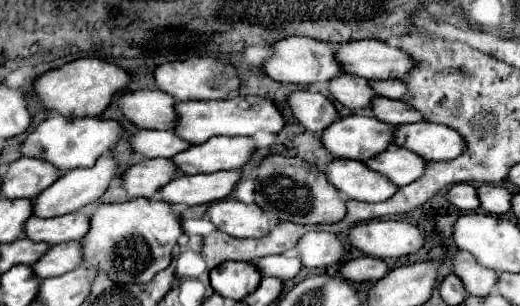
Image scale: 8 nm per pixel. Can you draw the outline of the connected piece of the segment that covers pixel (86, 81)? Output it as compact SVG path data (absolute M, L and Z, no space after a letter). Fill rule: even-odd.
M78 58L60 68L48 70L34 82L34 94L48 112L58 112L66 118L100 116L114 98L128 88L130 74L112 62L100 58Z

